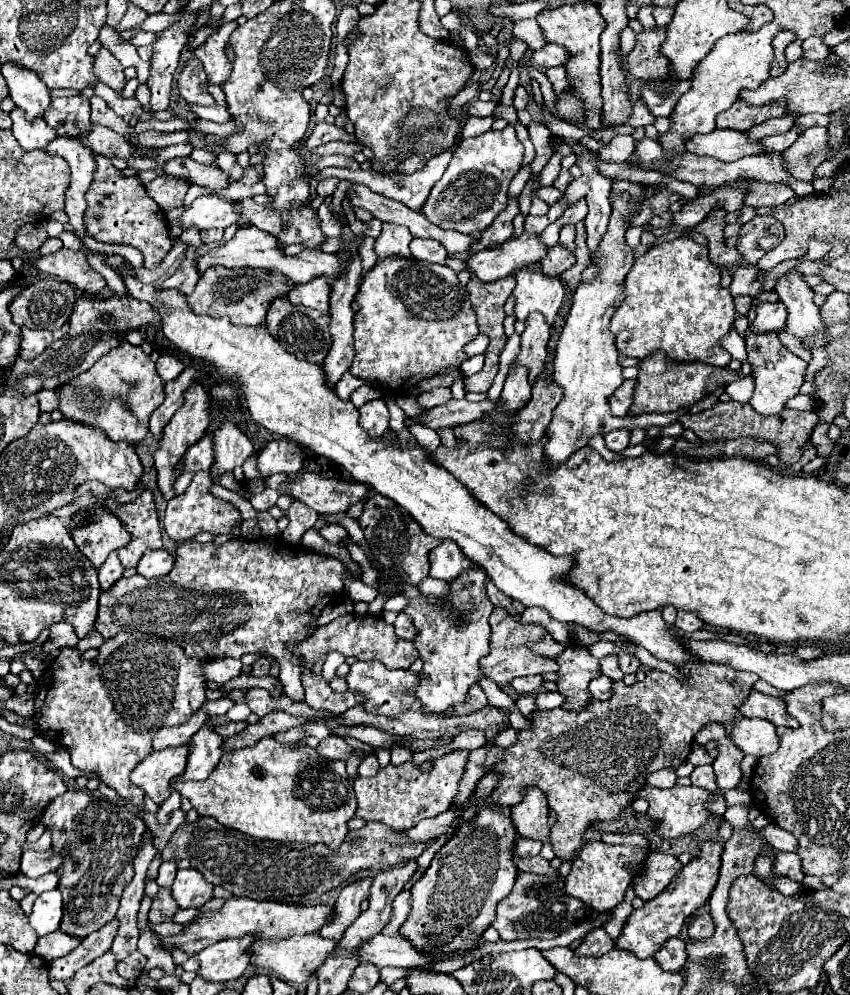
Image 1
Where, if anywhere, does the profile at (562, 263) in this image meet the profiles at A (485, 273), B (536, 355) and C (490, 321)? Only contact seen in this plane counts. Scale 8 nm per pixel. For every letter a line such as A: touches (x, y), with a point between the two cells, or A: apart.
A: touches (544, 255)
B: apart
C: apart

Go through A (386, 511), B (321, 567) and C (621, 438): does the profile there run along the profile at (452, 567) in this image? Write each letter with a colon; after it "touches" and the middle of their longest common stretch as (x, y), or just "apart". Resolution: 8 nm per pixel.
A: touches (427, 558)
B: apart
C: apart

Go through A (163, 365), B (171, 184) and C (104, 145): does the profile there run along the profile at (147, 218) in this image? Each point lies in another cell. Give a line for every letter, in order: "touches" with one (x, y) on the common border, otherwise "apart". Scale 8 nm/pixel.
A: apart
B: touches (153, 199)
C: touches (102, 154)

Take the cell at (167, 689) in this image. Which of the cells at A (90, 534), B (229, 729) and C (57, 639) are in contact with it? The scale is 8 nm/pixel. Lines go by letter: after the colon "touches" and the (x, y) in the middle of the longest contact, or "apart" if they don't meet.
A: apart
B: apart
C: touches (67, 646)

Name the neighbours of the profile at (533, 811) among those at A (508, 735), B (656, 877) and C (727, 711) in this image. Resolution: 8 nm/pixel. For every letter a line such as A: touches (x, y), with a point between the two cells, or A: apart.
A: apart
B: apart
C: touches (525, 794)

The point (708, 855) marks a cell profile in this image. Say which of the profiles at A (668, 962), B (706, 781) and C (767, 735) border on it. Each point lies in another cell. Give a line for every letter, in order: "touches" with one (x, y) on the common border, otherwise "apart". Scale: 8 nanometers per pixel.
A: touches (663, 944)
B: apart
C: apart

